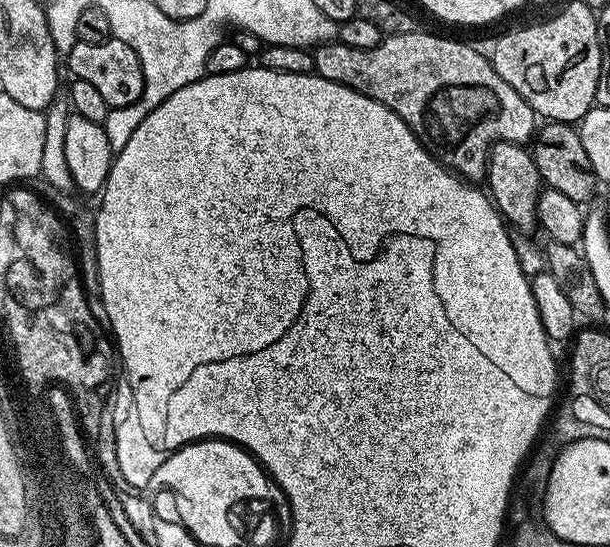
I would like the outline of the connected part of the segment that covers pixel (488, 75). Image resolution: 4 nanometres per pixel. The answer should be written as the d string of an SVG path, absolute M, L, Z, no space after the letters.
M420 29L415 32L397 33L384 37L373 49L353 49L353 45L341 42L320 43L313 51L315 57L314 74L322 79L345 85L357 93L367 95L378 103L383 103L418 137L419 142L456 175L468 180L479 181L487 174L487 157L495 143L532 142L537 131L537 116L527 104L525 97L501 81L497 69L493 69L490 58L467 43L455 39L442 39L431 31Z

